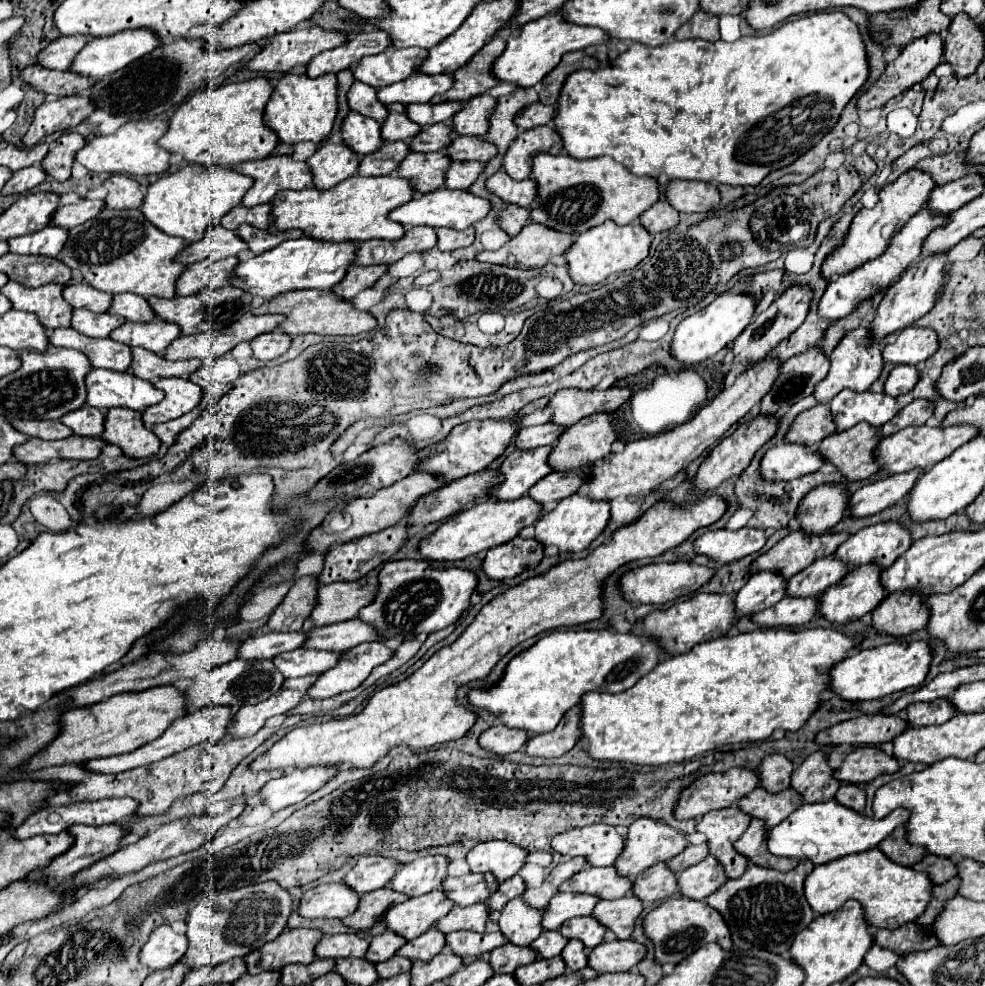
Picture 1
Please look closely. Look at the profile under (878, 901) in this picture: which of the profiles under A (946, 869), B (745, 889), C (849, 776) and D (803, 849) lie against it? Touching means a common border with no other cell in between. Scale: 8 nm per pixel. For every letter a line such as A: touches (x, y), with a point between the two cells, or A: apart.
A: touches (924, 874)
B: touches (803, 892)
C: apart
D: touches (845, 855)

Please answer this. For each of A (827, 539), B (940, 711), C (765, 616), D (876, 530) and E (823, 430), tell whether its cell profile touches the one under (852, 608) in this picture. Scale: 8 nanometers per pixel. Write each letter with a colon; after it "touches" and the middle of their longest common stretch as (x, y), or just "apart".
A: apart
B: apart
C: touches (818, 605)
D: touches (868, 563)
E: apart

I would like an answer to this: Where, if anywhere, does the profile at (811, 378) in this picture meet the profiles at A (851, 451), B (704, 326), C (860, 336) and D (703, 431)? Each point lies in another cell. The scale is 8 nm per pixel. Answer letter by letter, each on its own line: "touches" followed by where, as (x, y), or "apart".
A: apart
B: apart
C: touches (826, 375)
D: touches (771, 384)

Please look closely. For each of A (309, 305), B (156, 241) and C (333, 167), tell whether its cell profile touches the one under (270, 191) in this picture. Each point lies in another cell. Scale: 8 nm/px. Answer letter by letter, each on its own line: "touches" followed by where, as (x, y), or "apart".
A: apart
B: apart
C: touches (310, 173)

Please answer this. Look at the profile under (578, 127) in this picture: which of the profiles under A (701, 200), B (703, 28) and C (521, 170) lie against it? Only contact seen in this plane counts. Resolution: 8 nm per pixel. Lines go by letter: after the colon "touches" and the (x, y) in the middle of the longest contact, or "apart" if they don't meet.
A: touches (695, 180)
B: touches (699, 39)
C: touches (558, 136)

